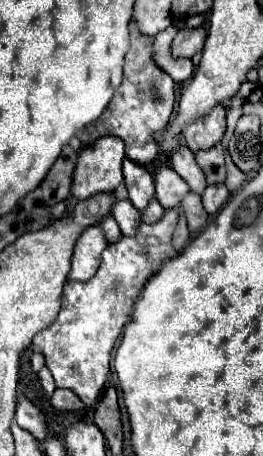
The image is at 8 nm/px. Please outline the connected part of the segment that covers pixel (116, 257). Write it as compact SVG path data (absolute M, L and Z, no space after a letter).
M169 209L157 223L141 223L133 237L121 237L117 243L109 243L103 251L97 275L85 283L65 283L57 319L33 337L33 351L45 355L57 387L75 391L87 407L99 401L111 371L111 351L123 331L123 325L129 321L129 313L133 311L133 303L139 297L141 287L153 273L157 273L157 269L161 269L163 261L177 255L171 245L177 221L179 211Z

